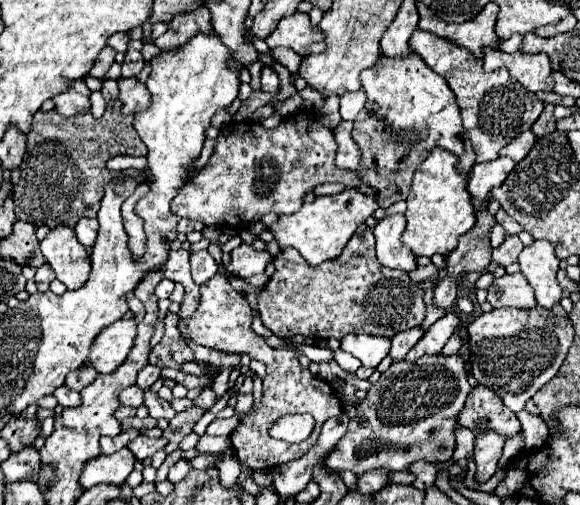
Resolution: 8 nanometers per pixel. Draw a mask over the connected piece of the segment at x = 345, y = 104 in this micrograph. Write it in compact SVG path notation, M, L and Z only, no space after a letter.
M362 90L344 94L340 98L340 114L342 114L342 118L352 122L356 118L356 114L364 108L364 104L366 104L366 94Z

